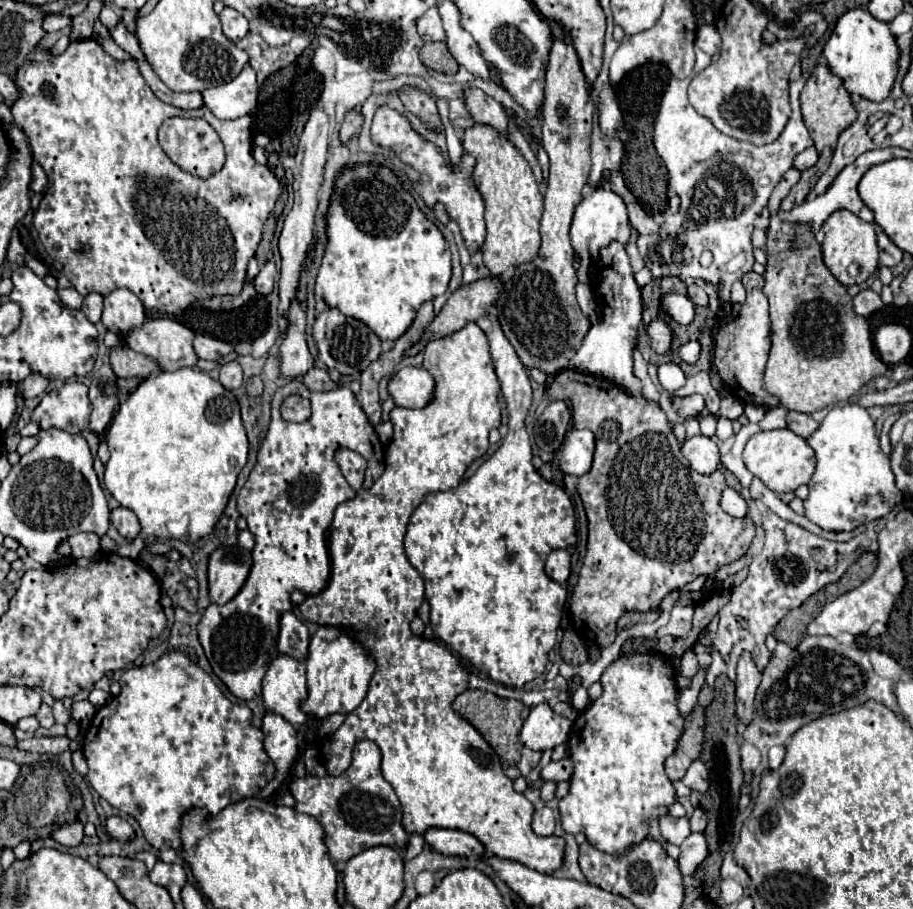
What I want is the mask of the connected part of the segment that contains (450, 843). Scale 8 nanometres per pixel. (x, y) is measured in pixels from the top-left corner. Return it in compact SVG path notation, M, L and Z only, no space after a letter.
M431 828L425 832L425 842L445 856L485 856L485 846L463 830Z

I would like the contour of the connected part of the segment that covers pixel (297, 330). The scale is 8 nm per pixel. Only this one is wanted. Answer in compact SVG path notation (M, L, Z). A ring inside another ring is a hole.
M299 300L293 302L287 318L289 318L289 328L285 332L279 354L281 374L295 378L295 376L303 376L315 364L305 342L305 304Z

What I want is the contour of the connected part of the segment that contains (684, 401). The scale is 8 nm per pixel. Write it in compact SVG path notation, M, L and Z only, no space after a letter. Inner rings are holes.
M693 394L689 398L681 398L681 400L675 400L675 406L679 410L679 414L683 416L693 416L693 414L699 414L703 408L705 408L705 398L701 394Z

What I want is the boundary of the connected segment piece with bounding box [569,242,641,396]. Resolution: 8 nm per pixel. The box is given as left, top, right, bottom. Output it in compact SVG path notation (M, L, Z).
M611 242L607 248L603 248L601 258L595 264L595 274L599 274L597 294L599 294L601 322L587 332L581 348L571 358L569 366L579 372L613 380L615 384L623 386L627 394L641 396L641 384L633 376L633 348L637 338L637 326L641 322L641 288L635 284L631 276L625 244Z

